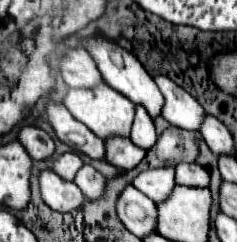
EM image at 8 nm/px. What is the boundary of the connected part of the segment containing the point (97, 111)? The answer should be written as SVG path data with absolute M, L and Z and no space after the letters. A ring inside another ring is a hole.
M99 82L93 88L69 88L63 98L63 104L79 122L83 122L99 138L107 138L107 134L129 136L131 122L135 116L135 104L111 86L107 86L105 82Z

